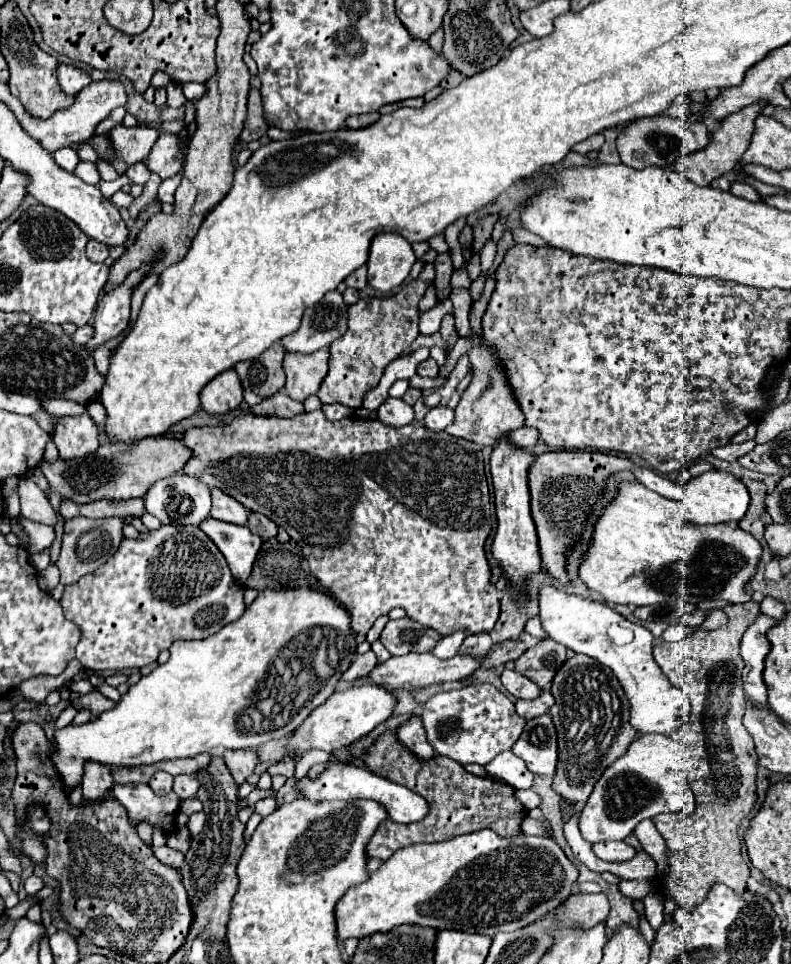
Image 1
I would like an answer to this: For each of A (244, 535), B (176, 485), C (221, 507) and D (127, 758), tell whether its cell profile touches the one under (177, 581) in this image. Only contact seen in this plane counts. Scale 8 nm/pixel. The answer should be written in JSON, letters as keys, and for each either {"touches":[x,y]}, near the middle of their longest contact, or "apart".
{"A":{"touches":[222,554]},"B":{"touches":[181,525]},"C":"apart","D":{"touches":[210,635]}}

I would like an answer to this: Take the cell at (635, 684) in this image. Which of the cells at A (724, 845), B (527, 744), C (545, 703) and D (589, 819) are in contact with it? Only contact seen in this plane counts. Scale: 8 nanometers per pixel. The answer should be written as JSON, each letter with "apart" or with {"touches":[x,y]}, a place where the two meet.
{"A":{"touches":[661,669]},"B":"apart","C":"apart","D":{"touches":[652,733]}}

